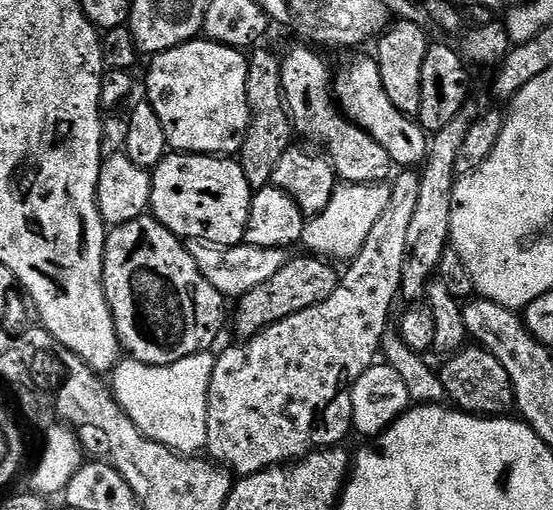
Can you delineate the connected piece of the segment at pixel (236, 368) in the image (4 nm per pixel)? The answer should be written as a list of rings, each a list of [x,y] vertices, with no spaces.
[[[405,168],[400,171],[397,179],[394,177],[391,182],[389,199],[383,208],[383,213],[379,215],[379,220],[375,220],[375,225],[371,228],[363,248],[357,253],[356,258],[348,263],[349,271],[340,275],[335,292],[323,300],[323,304],[315,304],[303,312],[295,312],[287,320],[279,320],[279,324],[271,324],[263,328],[253,338],[238,341],[238,346],[229,346],[225,351],[216,355],[214,371],[211,375],[210,390],[207,396],[207,440],[205,450],[208,457],[217,465],[225,467],[226,470],[237,476],[254,474],[260,470],[266,470],[272,466],[282,464],[292,464],[298,458],[305,458],[314,450],[325,450],[328,446],[342,445],[345,437],[353,430],[353,420],[350,417],[349,395],[353,386],[367,372],[370,366],[378,361],[379,351],[382,349],[387,333],[385,325],[389,322],[389,313],[393,310],[393,301],[398,301],[401,293],[401,281],[403,280],[403,256],[407,256],[407,232],[411,229],[411,219],[415,217],[415,203],[419,201],[419,180],[420,173],[413,168]]]

